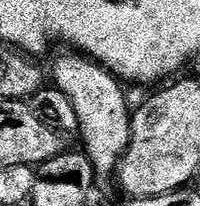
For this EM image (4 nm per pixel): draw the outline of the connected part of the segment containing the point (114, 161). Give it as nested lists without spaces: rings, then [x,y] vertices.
[[[64,52],[52,62],[50,82],[55,89],[70,96],[74,113],[78,115],[78,138],[84,141],[82,152],[96,169],[97,175],[115,175],[120,169],[120,159],[124,157],[132,135],[133,111],[128,110],[128,98],[120,79],[114,77],[106,67],[79,52]]]

